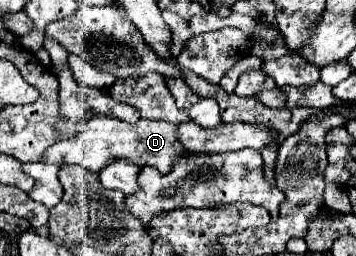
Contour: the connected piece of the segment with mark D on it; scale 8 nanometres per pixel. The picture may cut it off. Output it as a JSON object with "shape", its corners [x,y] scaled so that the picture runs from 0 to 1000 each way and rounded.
{"shape":[[[275,453],[258,461],[242,492],[236,516],[197,547],[169,547],[146,578],[124,594],[124,641],[219,641],[236,648],[253,672],[281,672],[292,648],[303,648],[315,625],[360,625],[382,648],[427,648],[444,672],[466,680],[489,617],[517,602],[522,586],[500,555],[500,508],[489,484],[472,477],[421,477],[421,469],[393,469],[388,484],[360,484],[343,469],[320,469],[309,453]]]}

